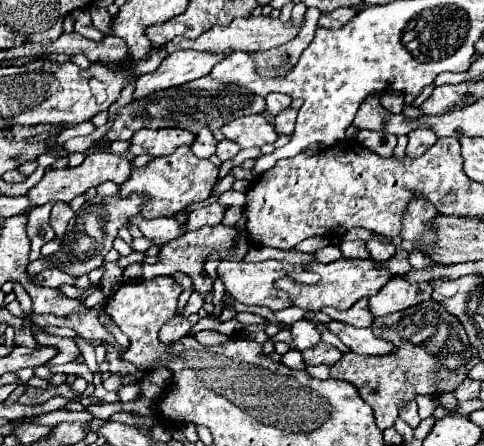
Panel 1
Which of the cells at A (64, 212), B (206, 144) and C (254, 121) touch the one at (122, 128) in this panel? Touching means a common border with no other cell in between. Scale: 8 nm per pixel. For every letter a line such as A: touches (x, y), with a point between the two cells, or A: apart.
A: apart
B: touches (205, 127)
C: touches (241, 116)

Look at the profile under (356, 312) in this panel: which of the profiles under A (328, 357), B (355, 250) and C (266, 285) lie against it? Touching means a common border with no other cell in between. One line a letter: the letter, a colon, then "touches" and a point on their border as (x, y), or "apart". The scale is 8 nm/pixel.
A: apart
B: apart
C: apart

